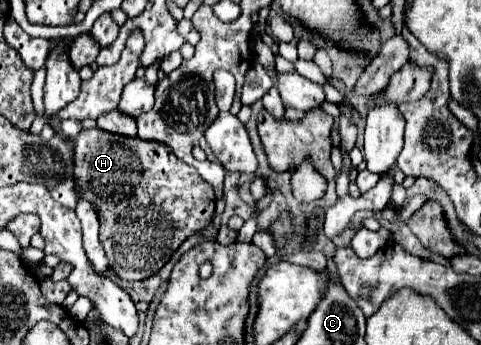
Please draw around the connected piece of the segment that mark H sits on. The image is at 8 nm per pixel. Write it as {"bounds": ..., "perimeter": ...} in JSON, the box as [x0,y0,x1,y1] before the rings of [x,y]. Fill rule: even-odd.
{"bounds":[74,128,216,282],"perimeter":[[[92,128],[92,130],[82,130],[82,132],[78,134],[76,144],[74,144],[74,156],[76,156],[76,170],[74,170],[74,174],[76,174],[76,184],[78,184],[78,188],[80,188],[80,192],[82,192],[82,196],[88,198],[88,202],[92,202],[92,206],[98,210],[98,216],[100,216],[100,242],[102,242],[102,246],[104,246],[104,250],[106,250],[106,256],[108,256],[108,260],[110,260],[112,272],[114,272],[118,278],[122,278],[122,280],[136,282],[136,280],[146,280],[146,278],[150,278],[152,274],[156,274],[156,272],[170,260],[170,256],[180,248],[180,244],[182,244],[188,236],[202,232],[202,230],[210,224],[210,220],[212,220],[212,216],[214,216],[214,202],[216,202],[216,196],[214,196],[212,186],[210,186],[208,182],[204,182],[204,180],[200,178],[200,174],[198,174],[196,170],[192,170],[192,166],[180,162],[180,160],[172,154],[172,150],[168,150],[168,146],[164,146],[164,144],[158,144],[158,142],[140,142],[138,138],[116,138],[116,134],[104,134],[104,130],[100,130],[100,128]]]}

